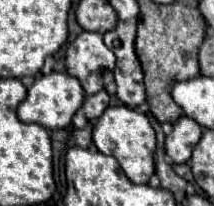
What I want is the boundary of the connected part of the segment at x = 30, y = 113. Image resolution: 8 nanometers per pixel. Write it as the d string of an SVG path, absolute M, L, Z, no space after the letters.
M53 71L49 75L39 77L33 83L33 87L29 87L27 99L17 109L17 117L23 123L39 123L47 129L65 129L65 127L71 125L75 111L83 105L83 99L85 99L85 91L75 77L71 77L67 73Z

